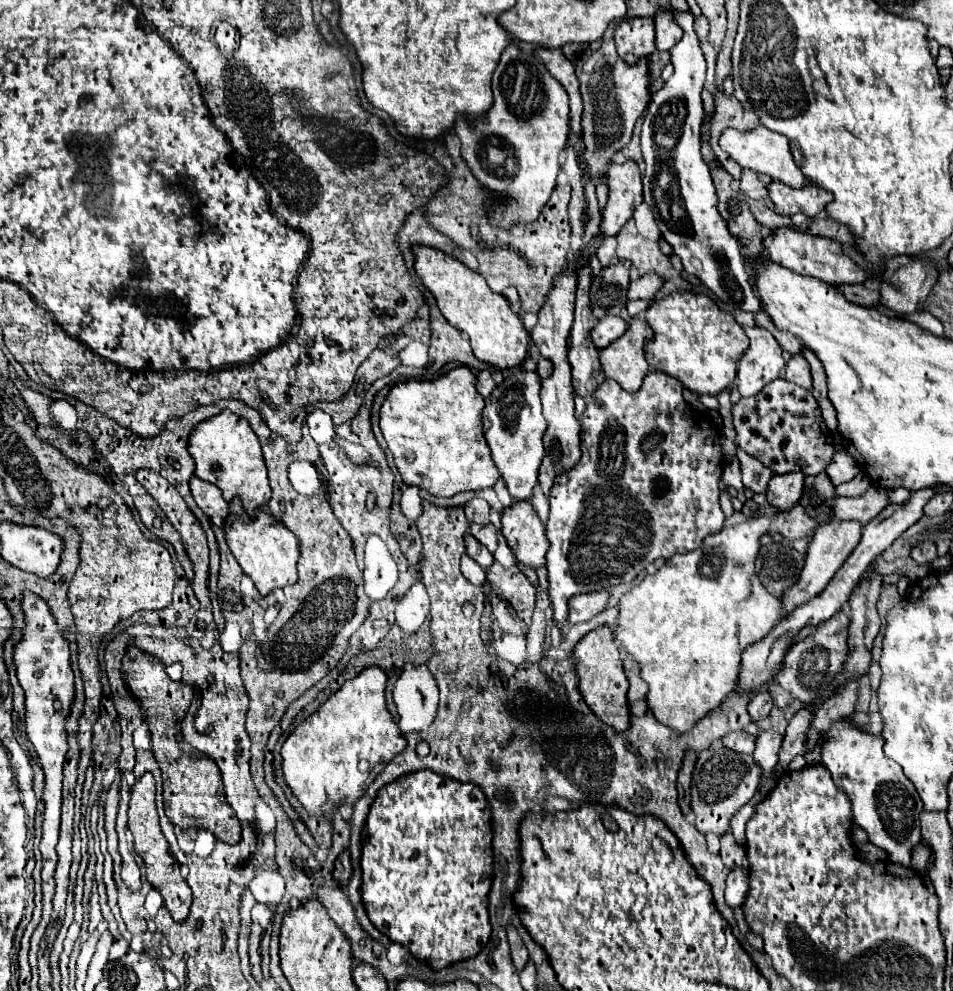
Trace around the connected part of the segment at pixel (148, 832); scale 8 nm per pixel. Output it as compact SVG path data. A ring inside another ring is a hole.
M146 772L142 778L136 780L136 784L130 790L130 808L128 808L128 828L134 836L134 848L142 856L146 864L146 878L148 882L162 894L164 898L164 908L172 914L176 922L182 922L188 916L190 904L192 904L192 892L186 880L180 876L180 864L172 856L166 838L160 832L158 824L158 814L156 814L156 804L154 804L154 778L150 772Z

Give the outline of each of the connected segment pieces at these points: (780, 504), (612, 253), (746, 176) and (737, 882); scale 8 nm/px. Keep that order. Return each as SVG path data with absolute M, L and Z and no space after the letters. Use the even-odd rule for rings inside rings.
M788 472L782 476L772 476L766 490L768 504L778 510L790 510L802 498L802 488L804 488L802 472Z
M602 236L602 244L600 244L598 252L596 252L596 256L598 256L598 260L600 260L602 266L608 266L608 264L614 262L614 258L616 258L616 246L618 246L616 236Z
M742 170L742 178L740 178L740 192L748 198L766 198L766 186L772 182L770 176L766 174L758 174L752 170Z
M742 868L732 870L726 878L726 890L724 890L726 904L730 908L740 906L746 898L746 892L748 892L748 870L742 870Z

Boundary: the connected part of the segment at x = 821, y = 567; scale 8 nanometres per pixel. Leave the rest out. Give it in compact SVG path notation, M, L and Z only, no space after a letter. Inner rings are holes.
M830 520L828 524L822 524L816 534L812 536L810 544L808 544L808 552L806 552L806 564L804 564L804 570L798 578L798 582L788 588L782 596L782 602L784 602L784 614L792 612L798 604L804 604L808 602L810 598L818 596L826 584L832 580L832 576L838 572L838 568L846 562L846 558L850 556L850 552L858 546L858 540L862 536L862 524L860 522L854 522L854 520Z

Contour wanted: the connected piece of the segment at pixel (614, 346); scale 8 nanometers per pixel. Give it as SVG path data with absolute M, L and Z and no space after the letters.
M632 318L622 338L600 350L600 362L608 378L622 384L624 390L636 392L648 374L648 362L644 358L646 342L652 336L652 328L642 318Z

